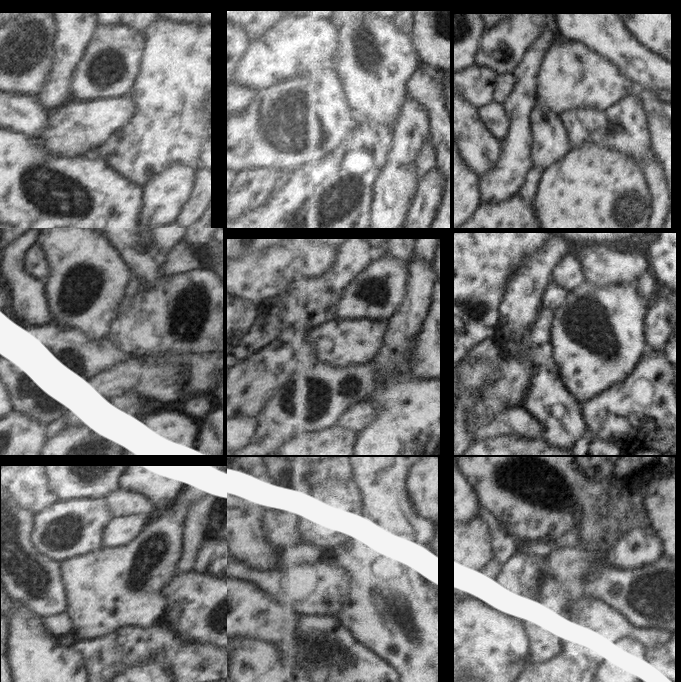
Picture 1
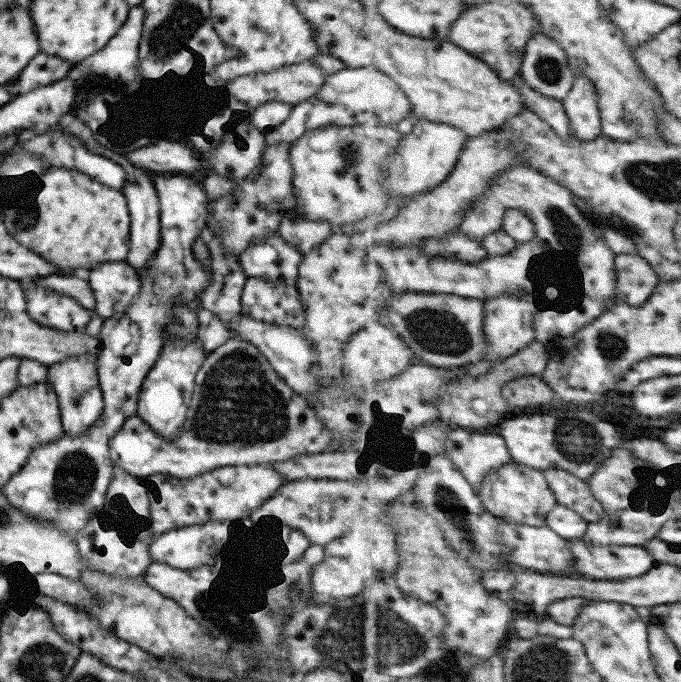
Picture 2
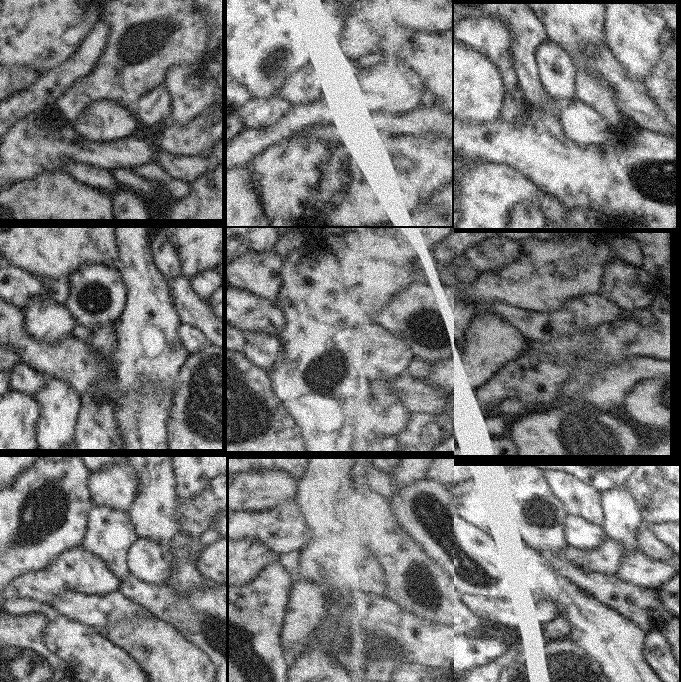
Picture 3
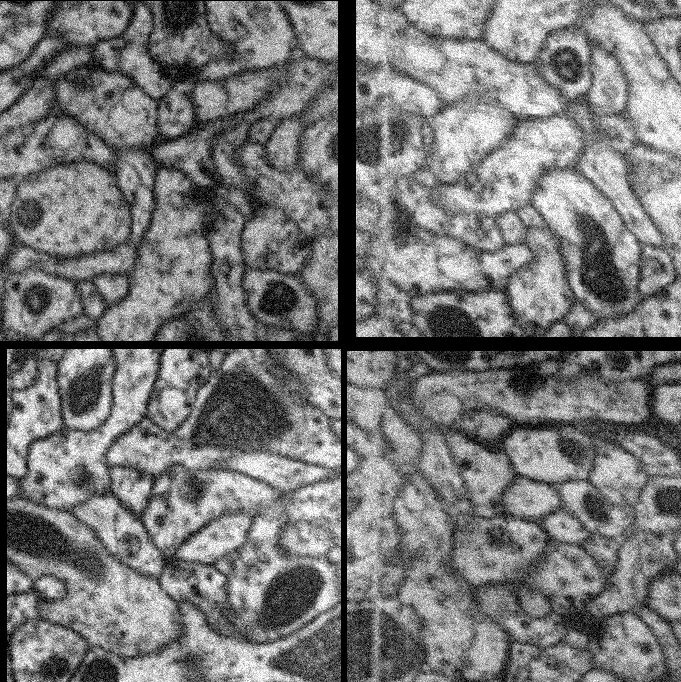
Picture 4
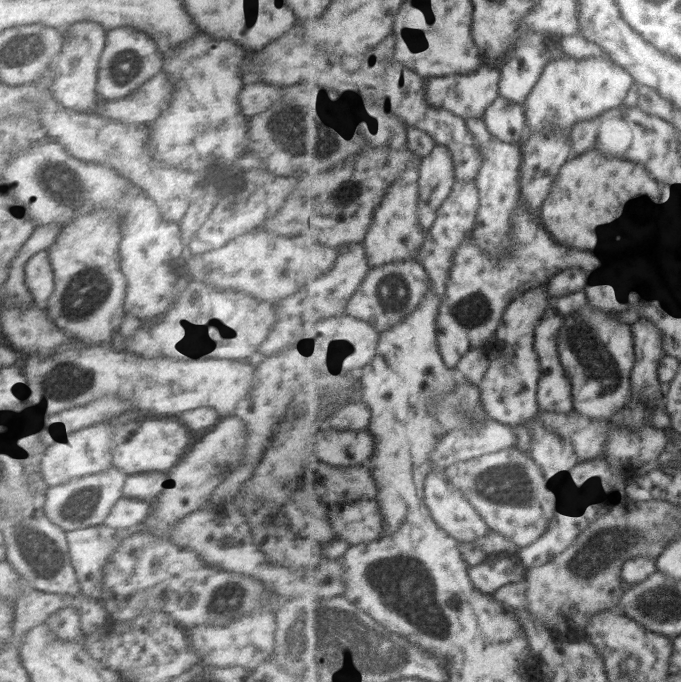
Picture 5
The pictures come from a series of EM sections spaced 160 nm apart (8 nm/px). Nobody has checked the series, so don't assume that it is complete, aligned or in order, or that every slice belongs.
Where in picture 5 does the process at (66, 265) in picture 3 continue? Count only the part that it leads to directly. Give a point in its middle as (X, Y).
(610, 206)

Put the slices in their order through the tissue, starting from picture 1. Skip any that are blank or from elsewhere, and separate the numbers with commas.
1, 5, 4, 2, 3

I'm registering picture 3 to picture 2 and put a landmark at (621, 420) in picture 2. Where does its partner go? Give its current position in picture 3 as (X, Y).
(625, 420)

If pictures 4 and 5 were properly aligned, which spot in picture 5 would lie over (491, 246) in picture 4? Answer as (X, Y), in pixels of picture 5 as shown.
(204, 250)

